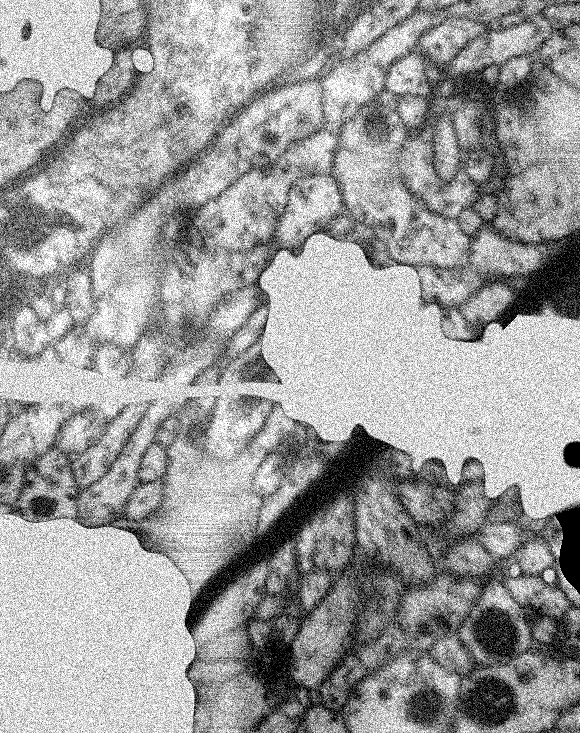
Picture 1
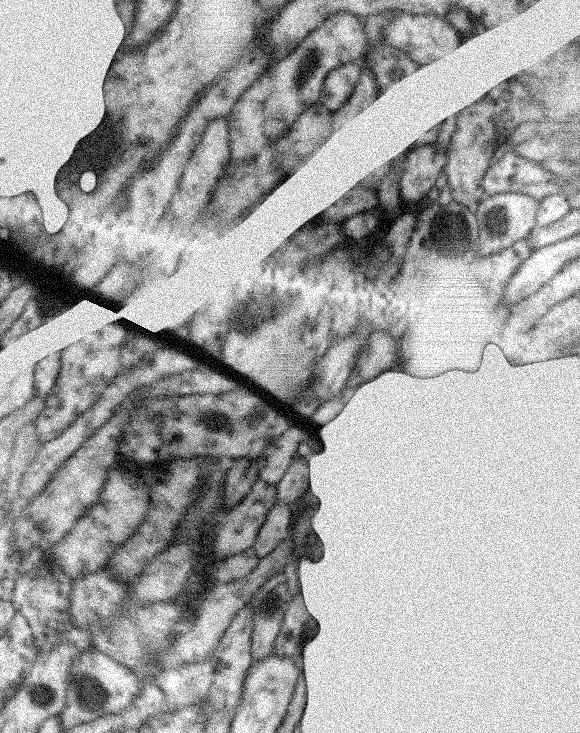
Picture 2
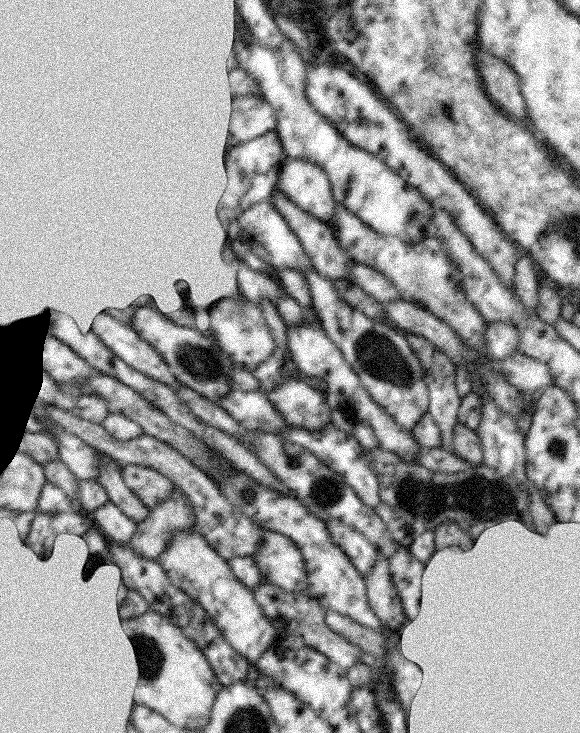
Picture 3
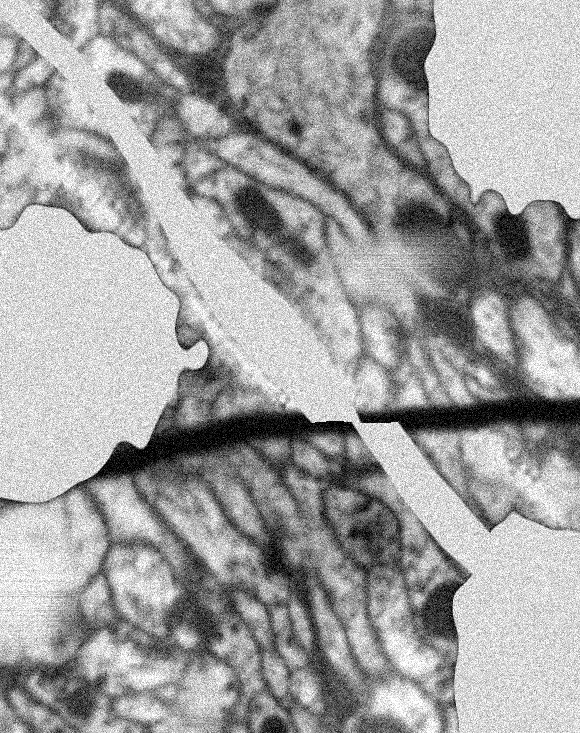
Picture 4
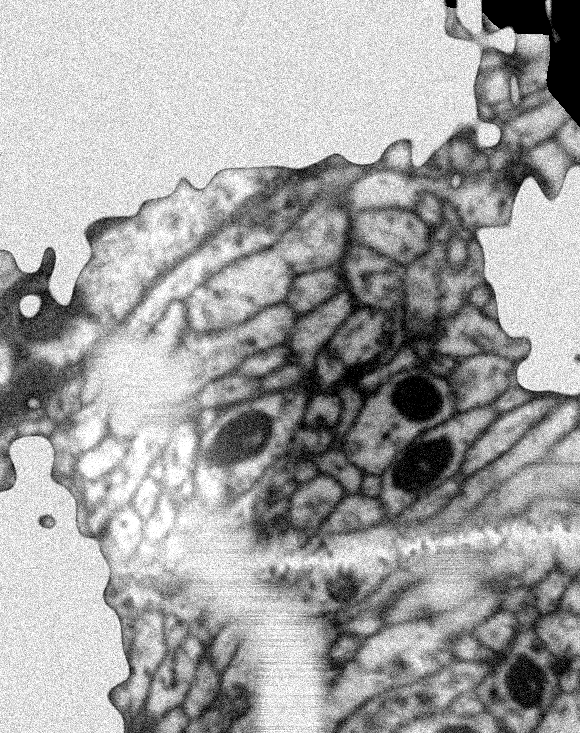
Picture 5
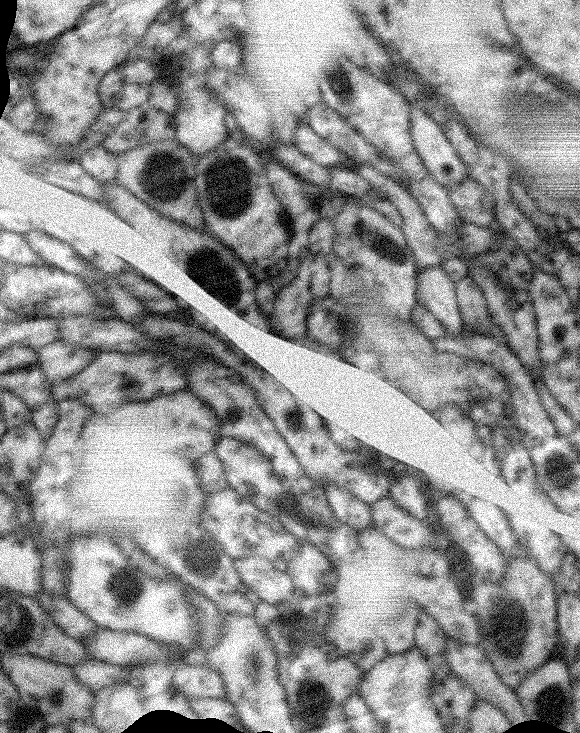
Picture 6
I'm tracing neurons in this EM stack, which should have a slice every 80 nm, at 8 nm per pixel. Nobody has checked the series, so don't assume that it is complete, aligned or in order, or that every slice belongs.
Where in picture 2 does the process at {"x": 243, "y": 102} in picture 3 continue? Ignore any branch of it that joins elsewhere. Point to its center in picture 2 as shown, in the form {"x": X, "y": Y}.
{"x": 428, "y": 41}

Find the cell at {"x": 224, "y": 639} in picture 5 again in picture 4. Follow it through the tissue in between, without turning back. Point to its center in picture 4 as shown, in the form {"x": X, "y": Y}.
{"x": 258, "y": 618}

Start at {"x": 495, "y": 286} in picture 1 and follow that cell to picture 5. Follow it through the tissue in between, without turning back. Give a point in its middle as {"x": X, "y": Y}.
{"x": 478, "y": 380}

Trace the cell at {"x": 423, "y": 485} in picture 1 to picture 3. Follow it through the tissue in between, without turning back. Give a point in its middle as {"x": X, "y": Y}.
{"x": 152, "y": 488}

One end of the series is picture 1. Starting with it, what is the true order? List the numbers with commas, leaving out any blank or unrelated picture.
1, 3, 5, 2, 6, 4

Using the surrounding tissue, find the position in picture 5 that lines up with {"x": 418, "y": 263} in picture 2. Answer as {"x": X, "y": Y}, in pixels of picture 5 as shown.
{"x": 373, "y": 423}

